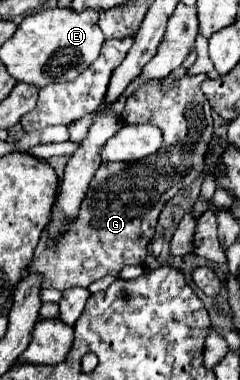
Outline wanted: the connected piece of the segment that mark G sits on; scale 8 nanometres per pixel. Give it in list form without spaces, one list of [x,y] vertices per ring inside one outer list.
[[[185,74],[179,78],[171,88],[163,88],[161,80],[147,80],[143,86],[139,86],[125,102],[123,110],[123,122],[125,124],[153,124],[163,132],[163,144],[157,154],[149,158],[141,158],[135,162],[103,162],[99,170],[93,176],[93,182],[89,184],[85,204],[81,206],[81,214],[77,222],[73,222],[73,230],[61,238],[61,250],[53,254],[53,250],[43,250],[33,262],[29,264],[29,274],[41,274],[41,288],[55,288],[55,290],[67,290],[67,288],[87,288],[91,282],[111,274],[119,276],[123,266],[127,264],[143,264],[147,254],[147,244],[155,234],[157,216],[163,208],[163,204],[173,198],[181,188],[189,186],[199,174],[203,172],[205,152],[207,144],[213,134],[213,120],[211,120],[211,108],[201,92],[201,82],[207,80],[205,74]]]

